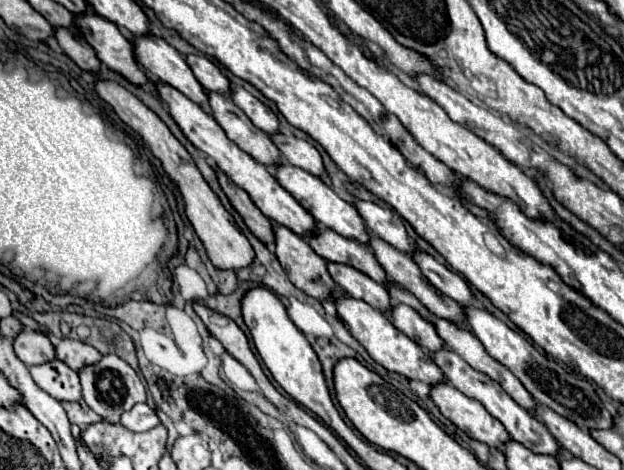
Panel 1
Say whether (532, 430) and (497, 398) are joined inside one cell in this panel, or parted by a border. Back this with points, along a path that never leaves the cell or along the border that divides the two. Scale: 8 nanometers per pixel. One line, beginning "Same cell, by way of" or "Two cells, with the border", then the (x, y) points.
Same cell, by way of (529, 432), (524, 419)

